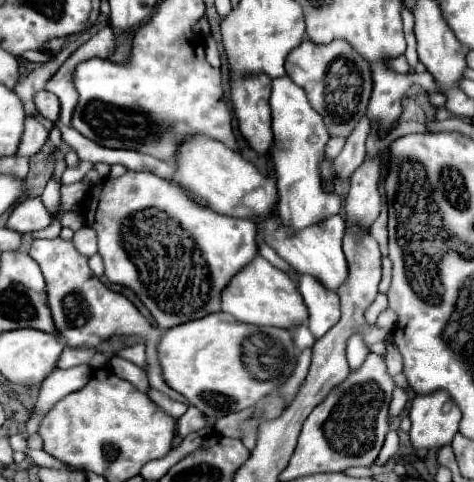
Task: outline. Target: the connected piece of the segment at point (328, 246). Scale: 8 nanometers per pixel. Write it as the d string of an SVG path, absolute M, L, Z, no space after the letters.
M334 215L322 221L320 225L298 231L296 235L288 235L284 227L278 227L274 233L268 233L266 239L276 249L276 253L296 269L296 273L312 275L318 283L322 283L322 287L336 291L348 279L348 265L342 253L342 237L344 237L344 217Z

